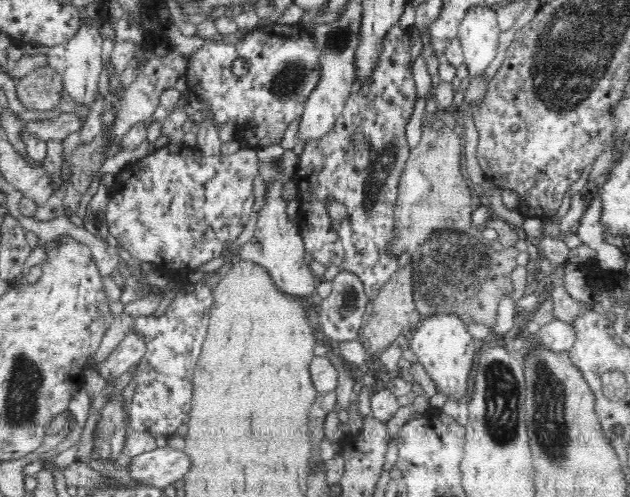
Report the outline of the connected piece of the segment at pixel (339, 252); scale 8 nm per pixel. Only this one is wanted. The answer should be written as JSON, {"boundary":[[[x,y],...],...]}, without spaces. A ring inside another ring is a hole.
{"boundary":[[[399,22],[394,23],[384,35],[382,50],[378,55],[376,70],[362,83],[355,87],[347,99],[343,113],[332,125],[332,130],[319,139],[307,140],[303,152],[298,156],[296,170],[291,178],[298,189],[300,206],[297,222],[299,233],[304,241],[305,249],[319,261],[329,267],[335,265],[341,270],[351,272],[362,281],[365,294],[373,302],[389,278],[400,268],[398,257],[389,254],[389,243],[395,235],[394,211],[397,201],[399,180],[410,148],[405,136],[405,125],[414,112],[417,90],[411,69],[411,39],[407,30],[401,29]],[[327,199],[335,199],[343,203],[347,209],[347,217],[341,225],[329,216]]]}

